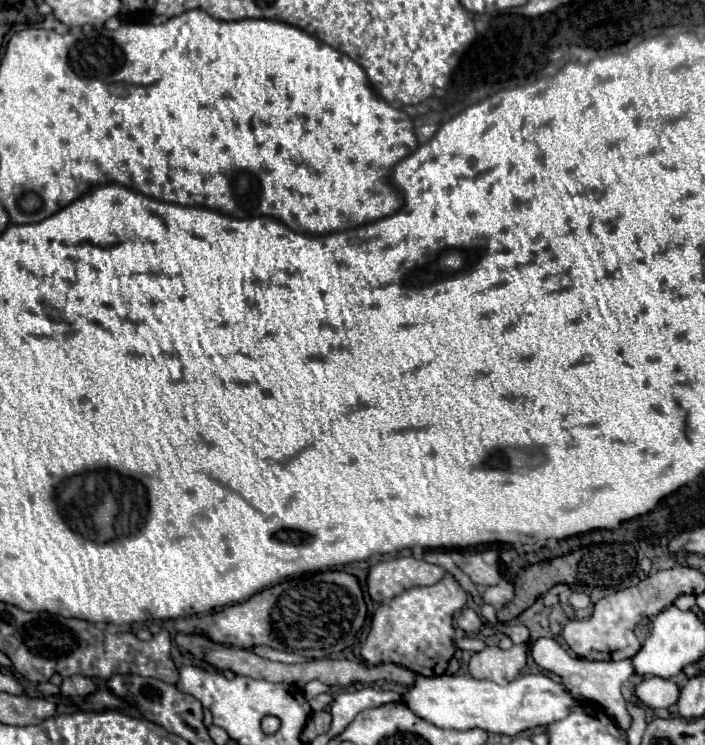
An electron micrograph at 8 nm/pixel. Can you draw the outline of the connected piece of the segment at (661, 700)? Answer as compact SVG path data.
M644 678L634 686L634 696L648 708L672 708L680 698L680 686L664 678Z

